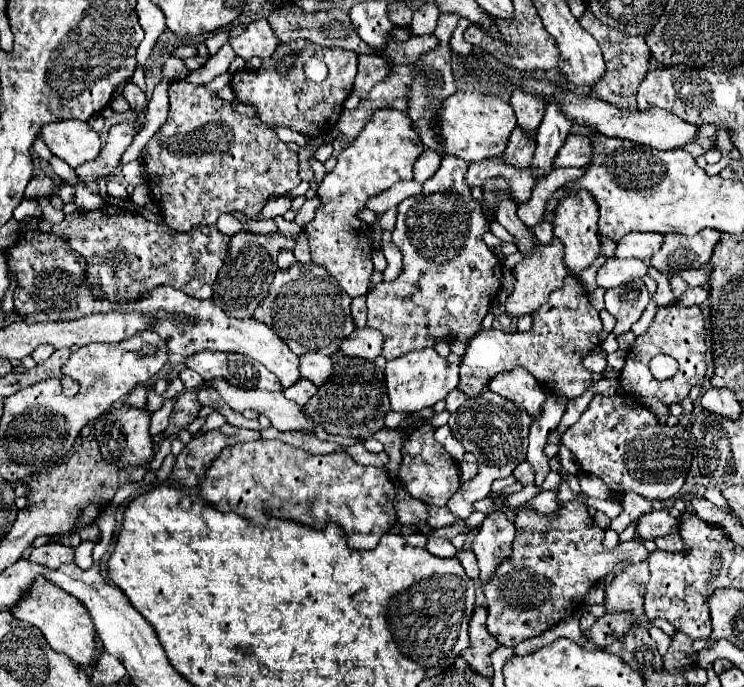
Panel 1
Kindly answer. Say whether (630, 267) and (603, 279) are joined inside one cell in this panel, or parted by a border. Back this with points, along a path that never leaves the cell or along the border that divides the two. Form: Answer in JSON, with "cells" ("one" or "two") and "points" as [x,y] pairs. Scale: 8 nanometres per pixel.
{"cells":"one","points":[[617,277]]}

